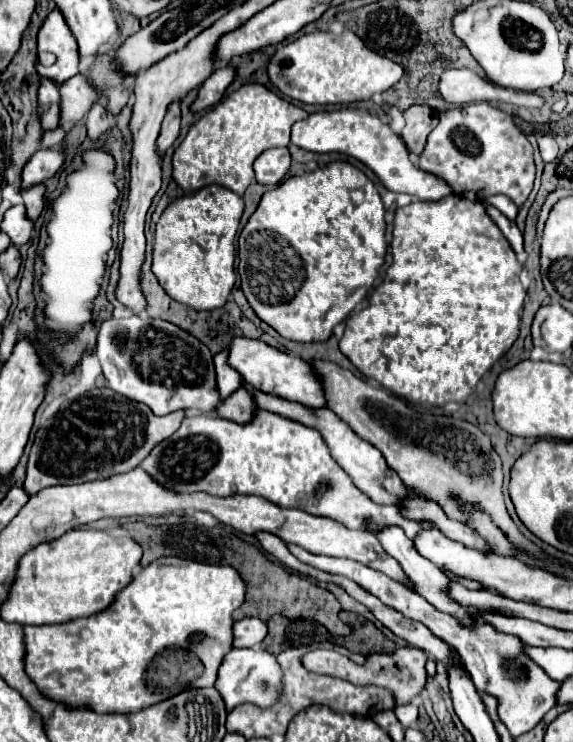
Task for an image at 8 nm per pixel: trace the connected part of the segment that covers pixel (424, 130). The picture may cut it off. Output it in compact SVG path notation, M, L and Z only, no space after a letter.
M414 105L404 111L404 119L406 125L402 129L402 137L406 139L408 151L420 155L430 131L438 125L438 113L426 105Z

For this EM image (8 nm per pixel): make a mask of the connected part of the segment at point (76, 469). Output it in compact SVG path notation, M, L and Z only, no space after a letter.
M100 387L94 391L88 391L76 399L68 399L60 405L58 413L46 421L44 429L38 429L34 445L30 449L28 459L28 475L24 481L24 489L34 495L46 487L52 485L72 485L72 483L88 483L94 479L108 479L118 473L126 473L136 469L150 451L160 445L164 439L168 439L186 417L186 411L174 411L170 415L158 417L150 411L148 405L124 399L122 395L114 393L110 387Z

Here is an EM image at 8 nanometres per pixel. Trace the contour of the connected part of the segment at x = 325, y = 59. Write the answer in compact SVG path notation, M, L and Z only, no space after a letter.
M316 31L280 47L268 63L268 77L290 99L326 105L364 101L376 93L384 93L402 79L402 67L368 49L354 31L344 31L342 35Z

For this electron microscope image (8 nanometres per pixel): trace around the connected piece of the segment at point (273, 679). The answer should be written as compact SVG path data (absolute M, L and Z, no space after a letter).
M252 647L252 649L232 649L218 671L216 691L222 695L226 711L232 711L238 705L250 703L260 709L268 709L280 701L280 687L282 687L282 667L278 665L276 657L266 649Z

